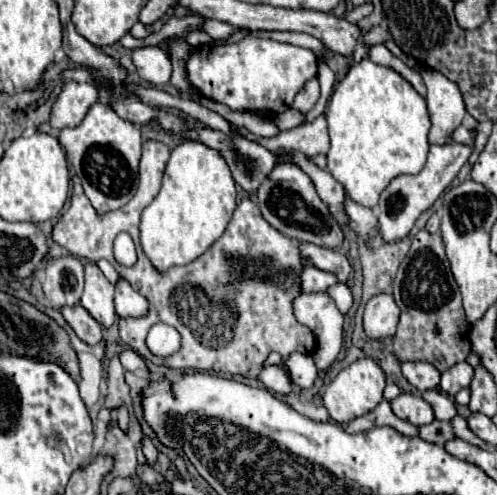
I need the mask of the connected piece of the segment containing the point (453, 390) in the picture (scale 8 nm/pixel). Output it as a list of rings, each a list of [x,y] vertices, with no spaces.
[[[458,362],[456,366],[442,372],[440,390],[448,396],[456,396],[458,390],[470,386],[470,380],[472,380],[472,368],[466,362]]]

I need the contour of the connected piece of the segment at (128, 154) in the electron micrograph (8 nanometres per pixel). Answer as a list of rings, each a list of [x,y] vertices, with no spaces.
[[[96,102],[86,118],[76,128],[64,128],[58,134],[58,140],[64,146],[76,176],[80,176],[88,200],[100,214],[124,206],[134,196],[142,150],[138,126],[122,120],[108,104]]]

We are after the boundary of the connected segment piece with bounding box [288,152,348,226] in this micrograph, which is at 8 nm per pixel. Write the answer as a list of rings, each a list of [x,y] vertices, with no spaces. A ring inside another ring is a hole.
[[[288,152],[288,154],[292,154],[292,162],[296,162],[312,178],[312,182],[316,184],[318,196],[328,206],[334,220],[340,226],[348,226],[348,214],[346,214],[346,208],[344,208],[344,188],[332,178],[330,172],[314,166],[304,154],[300,154],[300,152]]]

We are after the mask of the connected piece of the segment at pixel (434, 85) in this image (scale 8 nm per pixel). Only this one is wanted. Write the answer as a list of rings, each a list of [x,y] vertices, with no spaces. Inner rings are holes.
[[[424,68],[422,80],[428,88],[426,100],[428,100],[428,112],[432,118],[432,128],[428,134],[430,144],[450,144],[452,132],[462,124],[462,118],[466,114],[462,94],[454,82],[444,78],[438,70]]]

